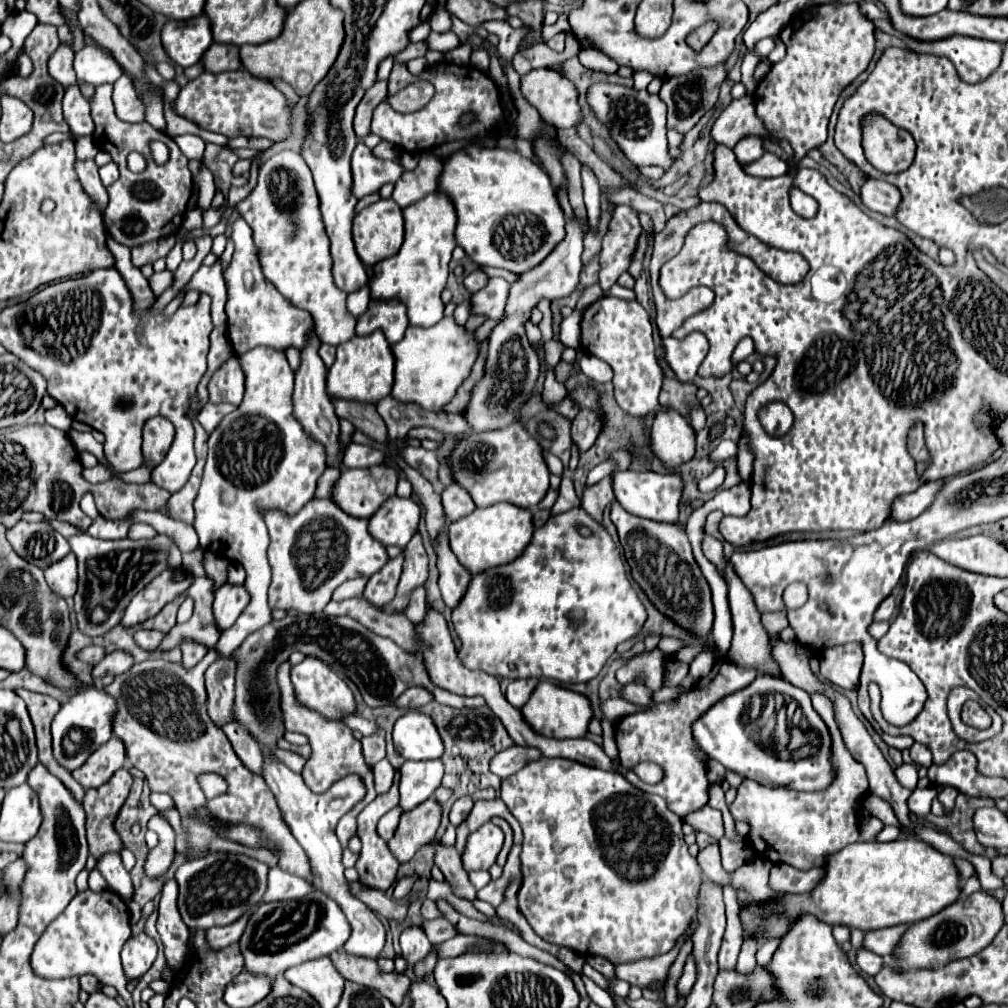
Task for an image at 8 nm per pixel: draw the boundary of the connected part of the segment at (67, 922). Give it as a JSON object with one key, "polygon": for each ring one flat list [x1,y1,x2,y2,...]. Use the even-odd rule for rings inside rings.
{"polygon":[[80,891,68,903,68,907,48,925,46,933,36,943,32,953,32,969,46,979,78,977,84,973,96,975,100,983,114,985,120,997,132,1007,132,995,126,989,126,977,120,963,120,951,130,939,130,913,124,899,112,891],[114,895,114,901,112,901]]}

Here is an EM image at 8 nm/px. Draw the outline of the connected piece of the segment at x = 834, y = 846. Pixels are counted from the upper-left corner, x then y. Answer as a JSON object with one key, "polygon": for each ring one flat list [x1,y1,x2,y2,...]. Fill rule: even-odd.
{"polygon":[[812,697,812,705,816,713,822,717,822,721,828,725,832,745,830,745,830,763,834,769,834,781,822,791,810,791,802,793,786,787,770,788,744,779,738,787,736,799,728,805,734,821,744,821,750,825,748,843,750,847,768,861,774,863,786,863,800,871,822,867,826,859,832,853,838,853,850,843,856,843,860,839,858,833,858,811,860,811,860,799,868,795,868,779,864,765,860,765,846,749,840,731,836,729,836,721,832,717,832,705,824,697],[768,851,774,851,776,855,766,855]]}

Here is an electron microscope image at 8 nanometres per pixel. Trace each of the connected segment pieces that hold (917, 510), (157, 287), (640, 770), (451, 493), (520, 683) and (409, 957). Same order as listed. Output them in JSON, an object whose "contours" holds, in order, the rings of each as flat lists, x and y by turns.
{"contours":[[[928,481,918,491,910,493,910,495,896,497,890,507,890,519,910,521,910,519,918,517,922,513,922,509,932,503,932,495,936,495,940,485,942,485,942,481]],[[167,269,161,272,154,272,148,281,152,291,158,297,172,284,173,273]],[[638,763,632,771,636,771,636,775,638,775,642,781,652,783,652,785,654,785,654,783,660,783,662,777,664,777,660,765,654,765,654,763]],[[454,483,442,491,442,507,444,507,444,513,450,521,456,521,476,509,470,493,458,483]],[[536,677,512,681,512,683,508,685,508,689,506,689,506,699,508,699,514,707,522,707,522,705,530,699,532,691,536,689,536,685,538,685,538,679,536,679]],[[410,925,404,929,404,933,400,935,400,947,402,947,402,957,408,963,418,963,432,951,432,945,424,929,418,925]]]}

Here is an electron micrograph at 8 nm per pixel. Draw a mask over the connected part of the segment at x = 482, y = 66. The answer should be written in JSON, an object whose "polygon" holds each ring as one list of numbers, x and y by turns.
{"polygon":[[474,49,472,55,470,55,470,63,472,63,472,67,478,67,480,71,486,71,488,69,488,53,482,51,482,49]]}

